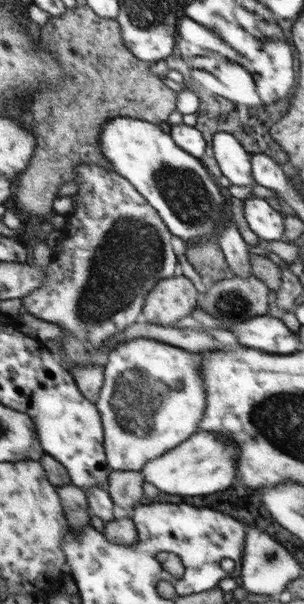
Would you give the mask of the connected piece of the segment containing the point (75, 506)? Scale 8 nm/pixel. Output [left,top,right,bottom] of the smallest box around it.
[58,484,90,532]

